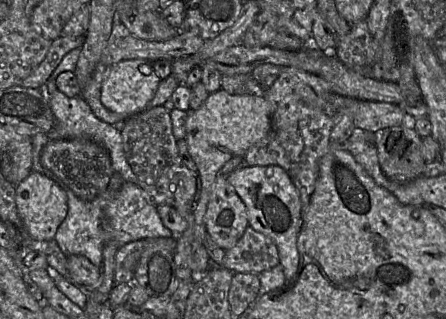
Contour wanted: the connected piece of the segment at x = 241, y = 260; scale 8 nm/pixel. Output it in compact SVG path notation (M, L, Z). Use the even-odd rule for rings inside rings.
M248 225L237 243L225 251L221 265L211 263L211 266L228 269L234 273L259 274L278 263L278 249L272 239Z

